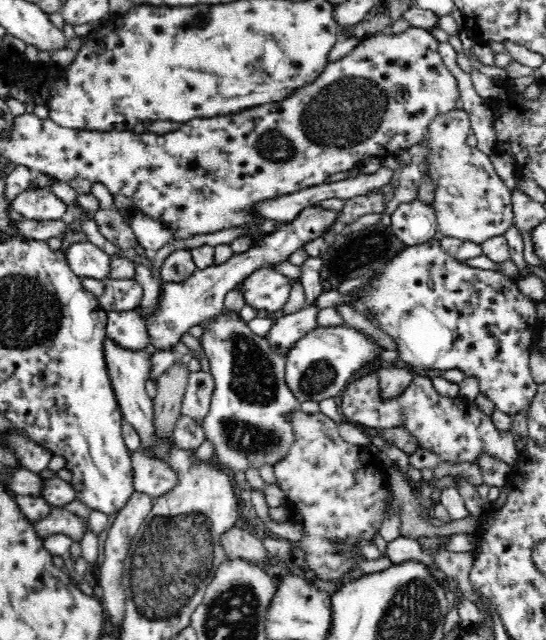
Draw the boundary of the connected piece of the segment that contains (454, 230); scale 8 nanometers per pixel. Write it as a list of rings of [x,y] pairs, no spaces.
[[[456,108],[436,116],[427,126],[428,132],[421,140],[425,144],[426,157],[419,164],[422,180],[430,177],[434,187],[434,215],[437,219],[437,230],[444,237],[456,238],[482,245],[494,236],[504,235],[513,225],[514,210],[512,209],[511,191],[506,188],[498,177],[490,162],[489,155],[484,154],[478,147],[466,145],[466,136],[470,132],[471,122],[468,113],[463,108]]]

